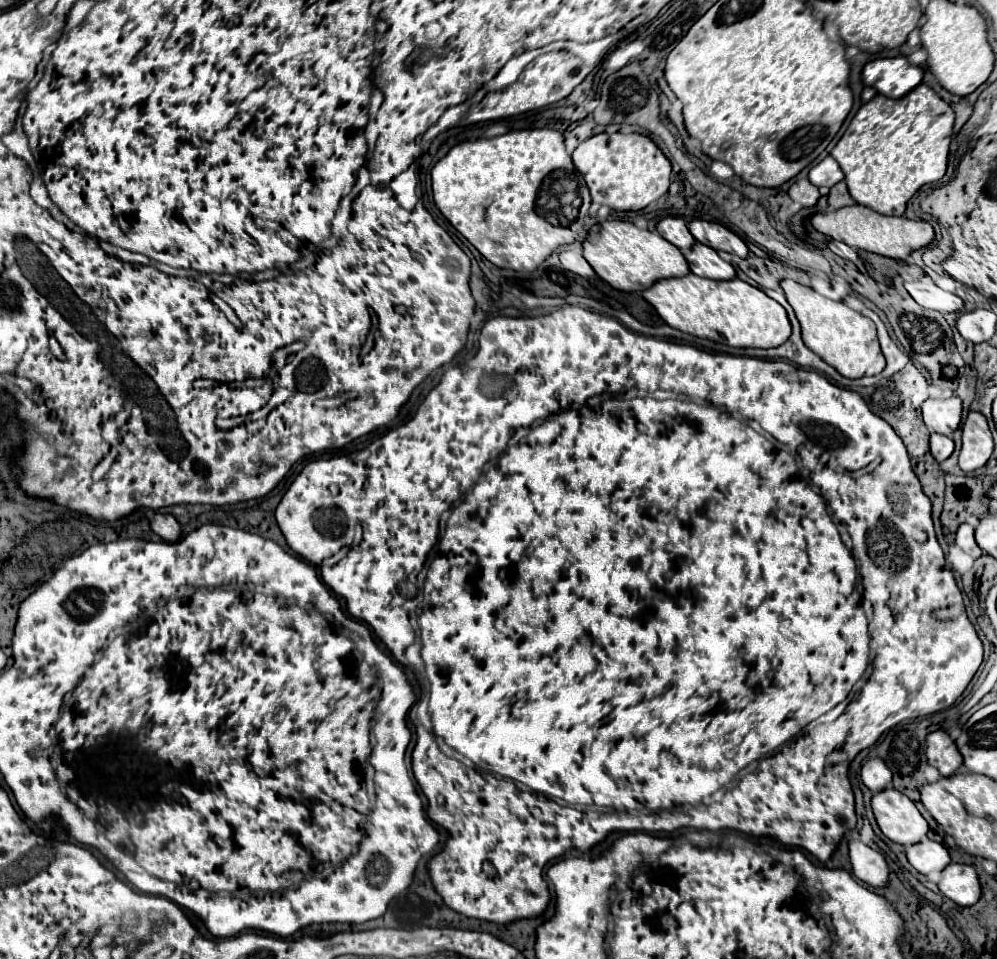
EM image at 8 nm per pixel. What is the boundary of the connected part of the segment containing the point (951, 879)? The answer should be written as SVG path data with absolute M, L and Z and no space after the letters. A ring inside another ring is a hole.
M948 864L940 874L938 888L946 898L956 902L958 906L972 906L980 898L978 874L968 864Z

